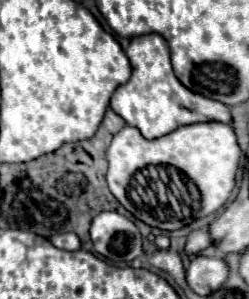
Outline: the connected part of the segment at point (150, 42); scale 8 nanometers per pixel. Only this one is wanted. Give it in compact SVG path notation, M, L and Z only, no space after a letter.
M158 33L134 37L130 41L130 47L126 49L126 55L132 65L132 77L128 79L128 83L120 85L114 91L114 95L110 99L110 107L128 125L140 129L140 133L146 139L158 139L162 135L176 131L182 125L192 125L192 123L220 121L220 123L232 125L230 107L226 107L224 103L218 103L214 99L208 99L200 93L192 93L188 87L184 87L176 79L176 75L172 71L168 43Z

